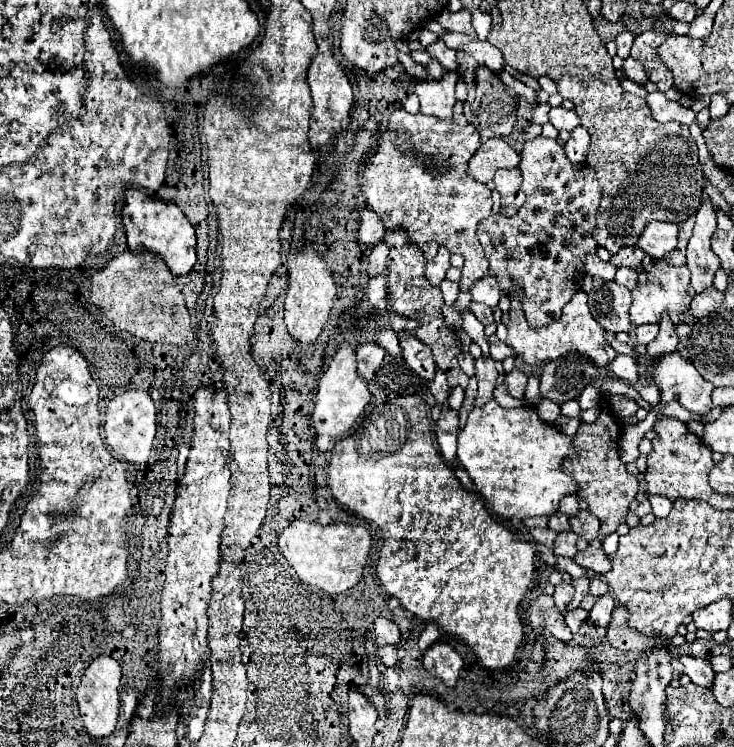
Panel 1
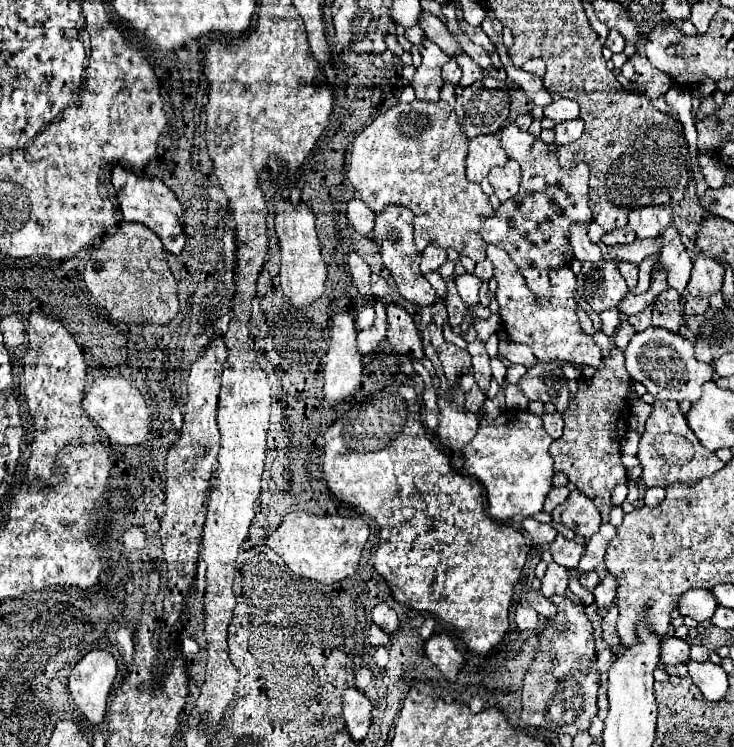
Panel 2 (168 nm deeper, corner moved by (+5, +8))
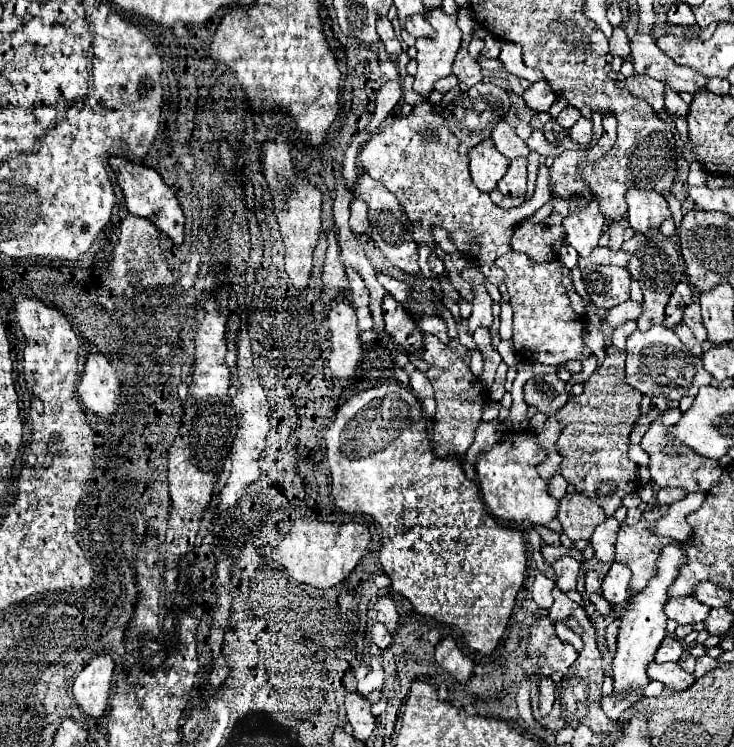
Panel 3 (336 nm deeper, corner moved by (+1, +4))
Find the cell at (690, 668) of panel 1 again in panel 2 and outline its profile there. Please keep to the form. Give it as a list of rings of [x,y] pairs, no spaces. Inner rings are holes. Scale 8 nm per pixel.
[[[668,638],[662,642],[662,652],[660,652],[660,662],[664,668],[674,668],[678,664],[688,664],[690,662],[690,644],[680,638]]]

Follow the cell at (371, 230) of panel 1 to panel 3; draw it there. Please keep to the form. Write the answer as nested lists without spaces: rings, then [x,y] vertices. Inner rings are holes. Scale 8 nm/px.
[[[354,198],[350,204],[350,228],[356,234],[364,234],[368,230],[370,222],[368,222],[368,206],[364,200]]]

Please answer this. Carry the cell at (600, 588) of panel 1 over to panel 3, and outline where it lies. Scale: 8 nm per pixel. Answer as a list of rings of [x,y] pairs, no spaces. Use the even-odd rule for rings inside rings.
[[[588,570],[586,572],[586,594],[598,594],[600,592],[600,578],[596,574],[596,570]]]

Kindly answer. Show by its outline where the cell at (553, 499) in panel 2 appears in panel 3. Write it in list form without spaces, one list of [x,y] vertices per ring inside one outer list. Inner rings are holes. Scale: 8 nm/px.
[[[554,474],[554,476],[548,480],[548,494],[560,500],[560,498],[564,498],[564,494],[566,494],[566,486],[568,486],[568,482],[566,482],[560,474]]]

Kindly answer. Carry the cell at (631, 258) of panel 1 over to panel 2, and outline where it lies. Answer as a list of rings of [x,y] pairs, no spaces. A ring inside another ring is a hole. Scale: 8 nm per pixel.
[[[624,228],[624,230],[614,230],[614,232],[608,232],[608,234],[604,234],[602,236],[602,242],[610,248],[610,246],[616,246],[616,244],[630,244],[630,242],[634,242],[634,234],[632,234],[632,230],[628,230],[628,228]]]

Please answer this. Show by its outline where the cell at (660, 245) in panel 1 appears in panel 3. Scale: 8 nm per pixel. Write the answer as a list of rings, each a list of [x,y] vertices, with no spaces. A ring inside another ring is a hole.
[[[630,188],[626,194],[628,200],[628,222],[636,232],[646,234],[652,226],[660,226],[668,216],[670,208],[662,194],[654,190]]]

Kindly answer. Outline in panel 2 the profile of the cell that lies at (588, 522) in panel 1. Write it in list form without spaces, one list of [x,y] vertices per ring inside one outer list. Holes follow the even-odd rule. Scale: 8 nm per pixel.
[[[578,490],[570,492],[566,502],[556,506],[556,510],[552,512],[552,518],[554,522],[568,526],[582,538],[592,538],[600,528],[600,514],[594,502]]]

